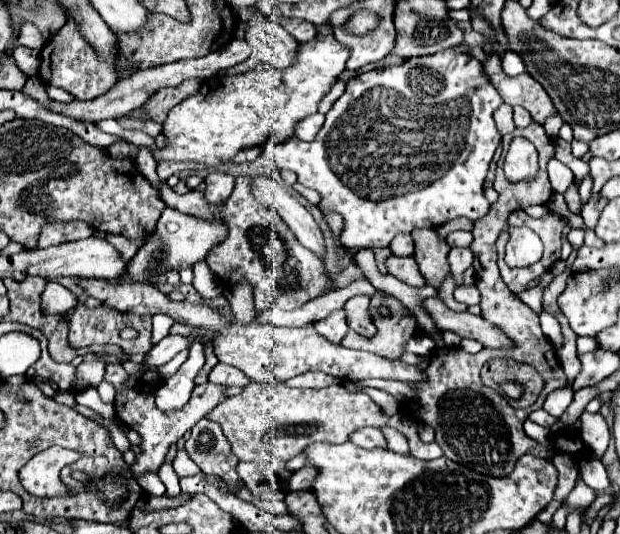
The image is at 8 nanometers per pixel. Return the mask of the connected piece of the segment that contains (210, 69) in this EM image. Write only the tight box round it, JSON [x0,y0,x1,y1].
[21,38,251,124]

